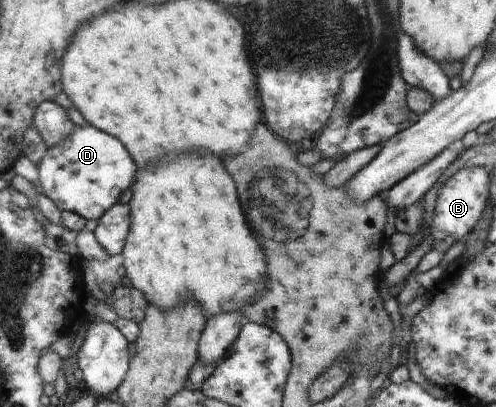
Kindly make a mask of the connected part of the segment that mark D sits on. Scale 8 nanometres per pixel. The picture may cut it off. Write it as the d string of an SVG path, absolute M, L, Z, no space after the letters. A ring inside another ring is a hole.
M91 124L75 126L72 137L67 136L57 147L49 147L45 157L36 165L39 185L61 211L81 215L87 221L99 221L123 189L129 189L137 179L139 171L135 169L131 156L124 144L112 134Z

